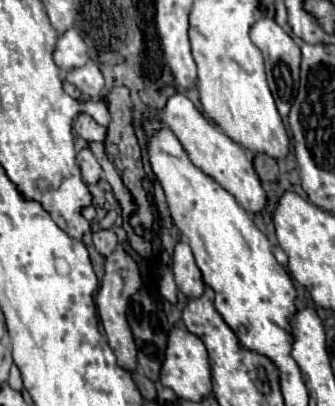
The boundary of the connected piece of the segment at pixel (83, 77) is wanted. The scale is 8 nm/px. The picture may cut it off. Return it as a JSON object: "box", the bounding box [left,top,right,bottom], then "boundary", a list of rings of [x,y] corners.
{"box":[66,61,104,99],"boundary":[[[94,61],[86,63],[84,67],[80,67],[76,71],[66,73],[66,81],[76,85],[90,99],[100,99],[102,97],[104,77],[102,77],[102,73],[100,73],[100,69],[98,69],[98,65]]]}

